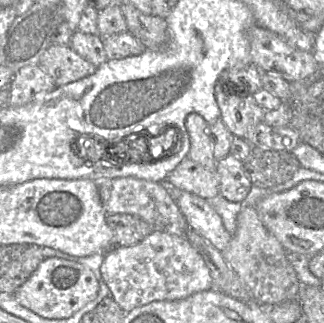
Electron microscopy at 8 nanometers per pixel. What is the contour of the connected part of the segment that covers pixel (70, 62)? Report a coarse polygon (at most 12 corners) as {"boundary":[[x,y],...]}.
{"boundary":[[52,44],[38,65],[56,87],[97,70],[69,45]]}

